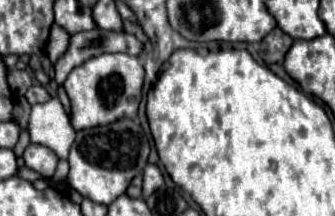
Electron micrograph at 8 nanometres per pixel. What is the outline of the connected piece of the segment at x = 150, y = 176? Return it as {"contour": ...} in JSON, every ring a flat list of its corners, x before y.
{"contour":[[147,164,143,172,143,198,151,196,159,186,163,186,163,176,155,164]]}

